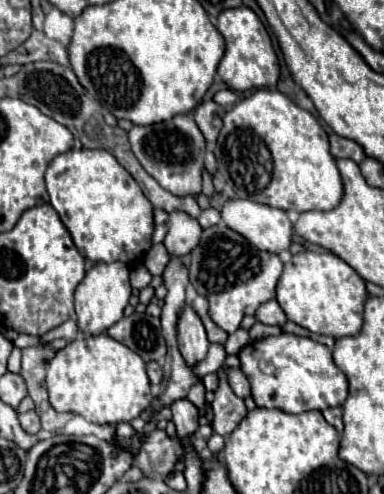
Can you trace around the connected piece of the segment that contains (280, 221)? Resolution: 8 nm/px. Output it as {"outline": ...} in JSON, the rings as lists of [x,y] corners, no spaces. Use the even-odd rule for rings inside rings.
{"outline":[[[228,200],[222,208],[222,222],[228,228],[242,234],[244,238],[248,238],[248,242],[252,242],[252,246],[256,246],[258,250],[268,250],[270,254],[282,254],[294,242],[292,240],[294,226],[288,220],[286,212],[278,210],[278,208],[270,208],[266,204],[256,204],[250,200]]]}

